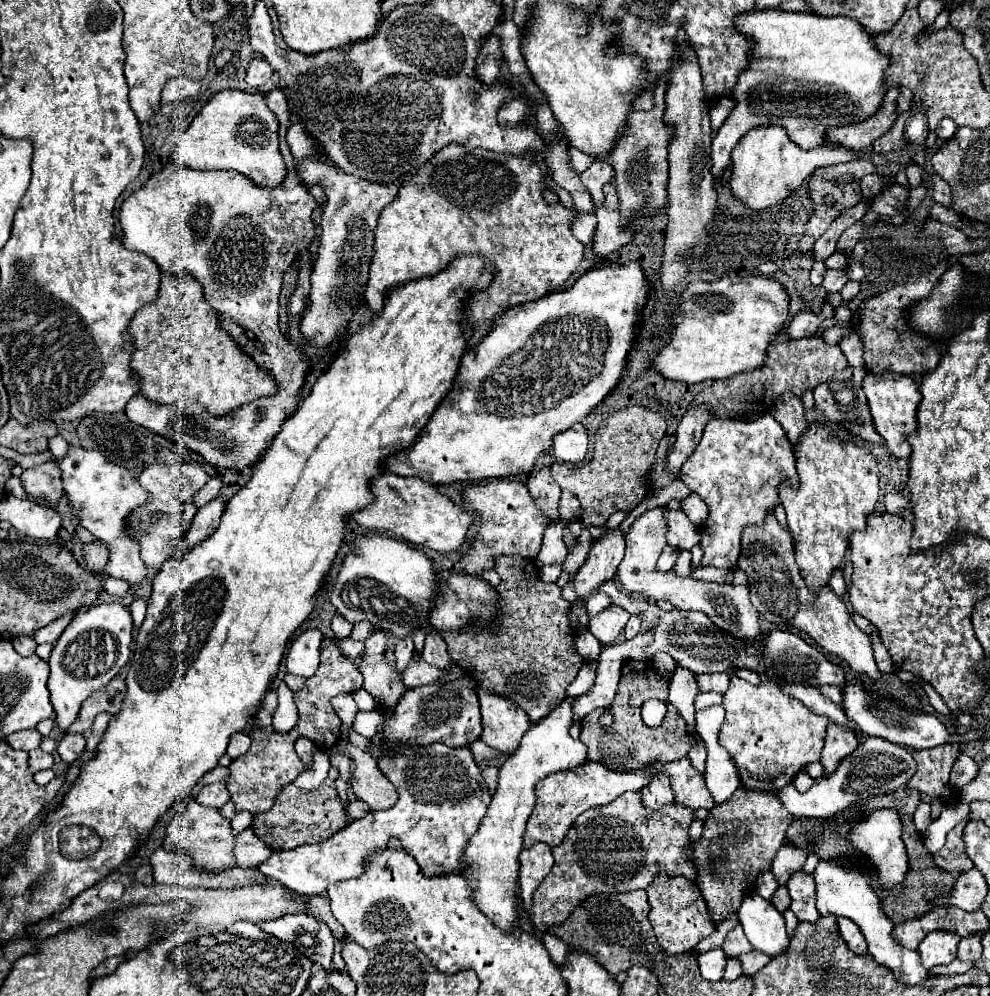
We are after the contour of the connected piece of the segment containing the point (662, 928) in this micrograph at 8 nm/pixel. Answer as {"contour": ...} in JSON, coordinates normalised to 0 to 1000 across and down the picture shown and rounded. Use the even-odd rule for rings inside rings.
{"contour":[[[666,879],[664,885],[654,891],[654,899],[656,899],[656,909],[658,909],[656,925],[660,929],[660,935],[662,935],[666,949],[674,957],[696,955],[710,941],[718,939],[722,935],[722,929],[718,927],[716,917],[714,917],[712,903],[710,903],[706,891],[702,889],[702,885],[696,885],[692,881],[676,883],[672,879]]]}

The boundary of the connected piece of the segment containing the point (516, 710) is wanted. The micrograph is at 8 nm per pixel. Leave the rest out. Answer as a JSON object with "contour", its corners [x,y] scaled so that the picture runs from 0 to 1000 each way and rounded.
{"contour":[[[484,692],[484,706],[486,706],[486,726],[488,736],[486,742],[506,754],[508,758],[516,760],[526,746],[526,740],[534,732],[534,720],[526,710],[518,710],[512,702],[506,702],[504,698],[494,698],[494,694]]]}

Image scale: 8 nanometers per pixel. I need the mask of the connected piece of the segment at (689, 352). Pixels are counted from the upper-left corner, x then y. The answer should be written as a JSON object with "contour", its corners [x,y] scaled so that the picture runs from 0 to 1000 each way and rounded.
{"contour":[[[742,276],[742,278],[730,278],[720,284],[710,284],[710,282],[696,284],[696,290],[690,294],[690,302],[680,322],[678,344],[662,358],[662,370],[674,381],[690,385],[734,381],[744,374],[763,372],[765,368],[771,368],[775,350],[791,332],[795,318],[797,318],[797,294],[791,288],[791,284],[787,284],[785,280],[767,278],[767,276],[755,276],[755,278]]]}

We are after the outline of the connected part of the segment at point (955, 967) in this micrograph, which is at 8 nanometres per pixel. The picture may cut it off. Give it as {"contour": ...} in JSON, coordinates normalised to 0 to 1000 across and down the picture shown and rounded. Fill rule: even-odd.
{"contour":[[[963,965],[963,967],[959,967],[959,969],[955,969],[955,971],[942,971],[942,977],[944,979],[961,979],[961,977],[977,977],[979,973],[981,973],[983,969],[981,967],[971,967],[971,965]]]}

